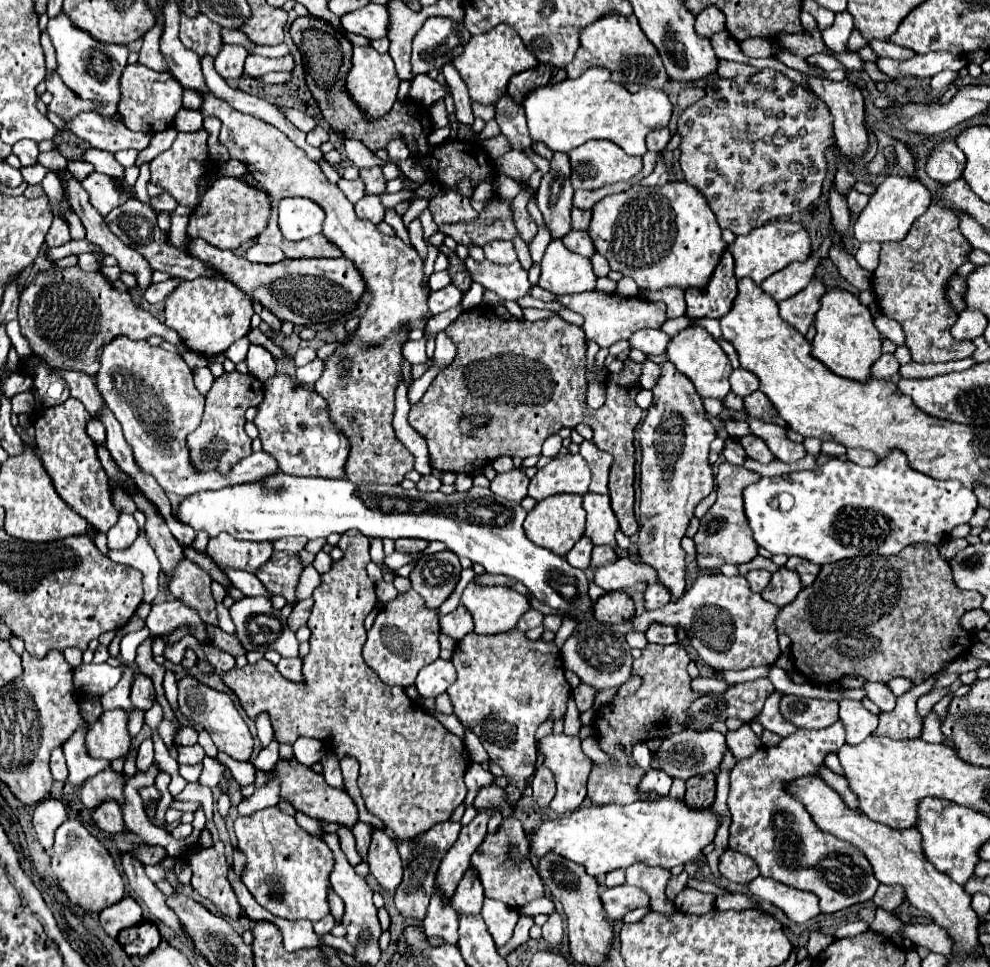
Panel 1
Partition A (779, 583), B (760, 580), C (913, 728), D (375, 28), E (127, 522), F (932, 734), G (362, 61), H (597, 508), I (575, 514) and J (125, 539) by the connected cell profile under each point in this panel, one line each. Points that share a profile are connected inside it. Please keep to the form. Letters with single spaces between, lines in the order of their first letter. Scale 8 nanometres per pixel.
A
B
C
D
E J
F
G
H
I

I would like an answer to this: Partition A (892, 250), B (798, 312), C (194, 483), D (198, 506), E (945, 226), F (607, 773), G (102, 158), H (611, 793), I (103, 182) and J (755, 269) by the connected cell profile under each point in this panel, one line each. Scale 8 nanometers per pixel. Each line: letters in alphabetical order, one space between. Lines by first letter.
A E
B
C
D
F H
G
I
J

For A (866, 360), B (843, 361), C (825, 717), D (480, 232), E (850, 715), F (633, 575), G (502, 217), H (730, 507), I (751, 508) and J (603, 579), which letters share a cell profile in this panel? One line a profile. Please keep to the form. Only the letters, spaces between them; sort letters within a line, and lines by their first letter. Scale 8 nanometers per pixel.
A B
C
D G
E
F J
H
I

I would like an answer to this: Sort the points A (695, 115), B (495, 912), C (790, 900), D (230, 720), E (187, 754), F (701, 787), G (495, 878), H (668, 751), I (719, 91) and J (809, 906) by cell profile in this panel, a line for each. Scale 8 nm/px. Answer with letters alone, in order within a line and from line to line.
A I
B
C J
D
E
F
G
H

